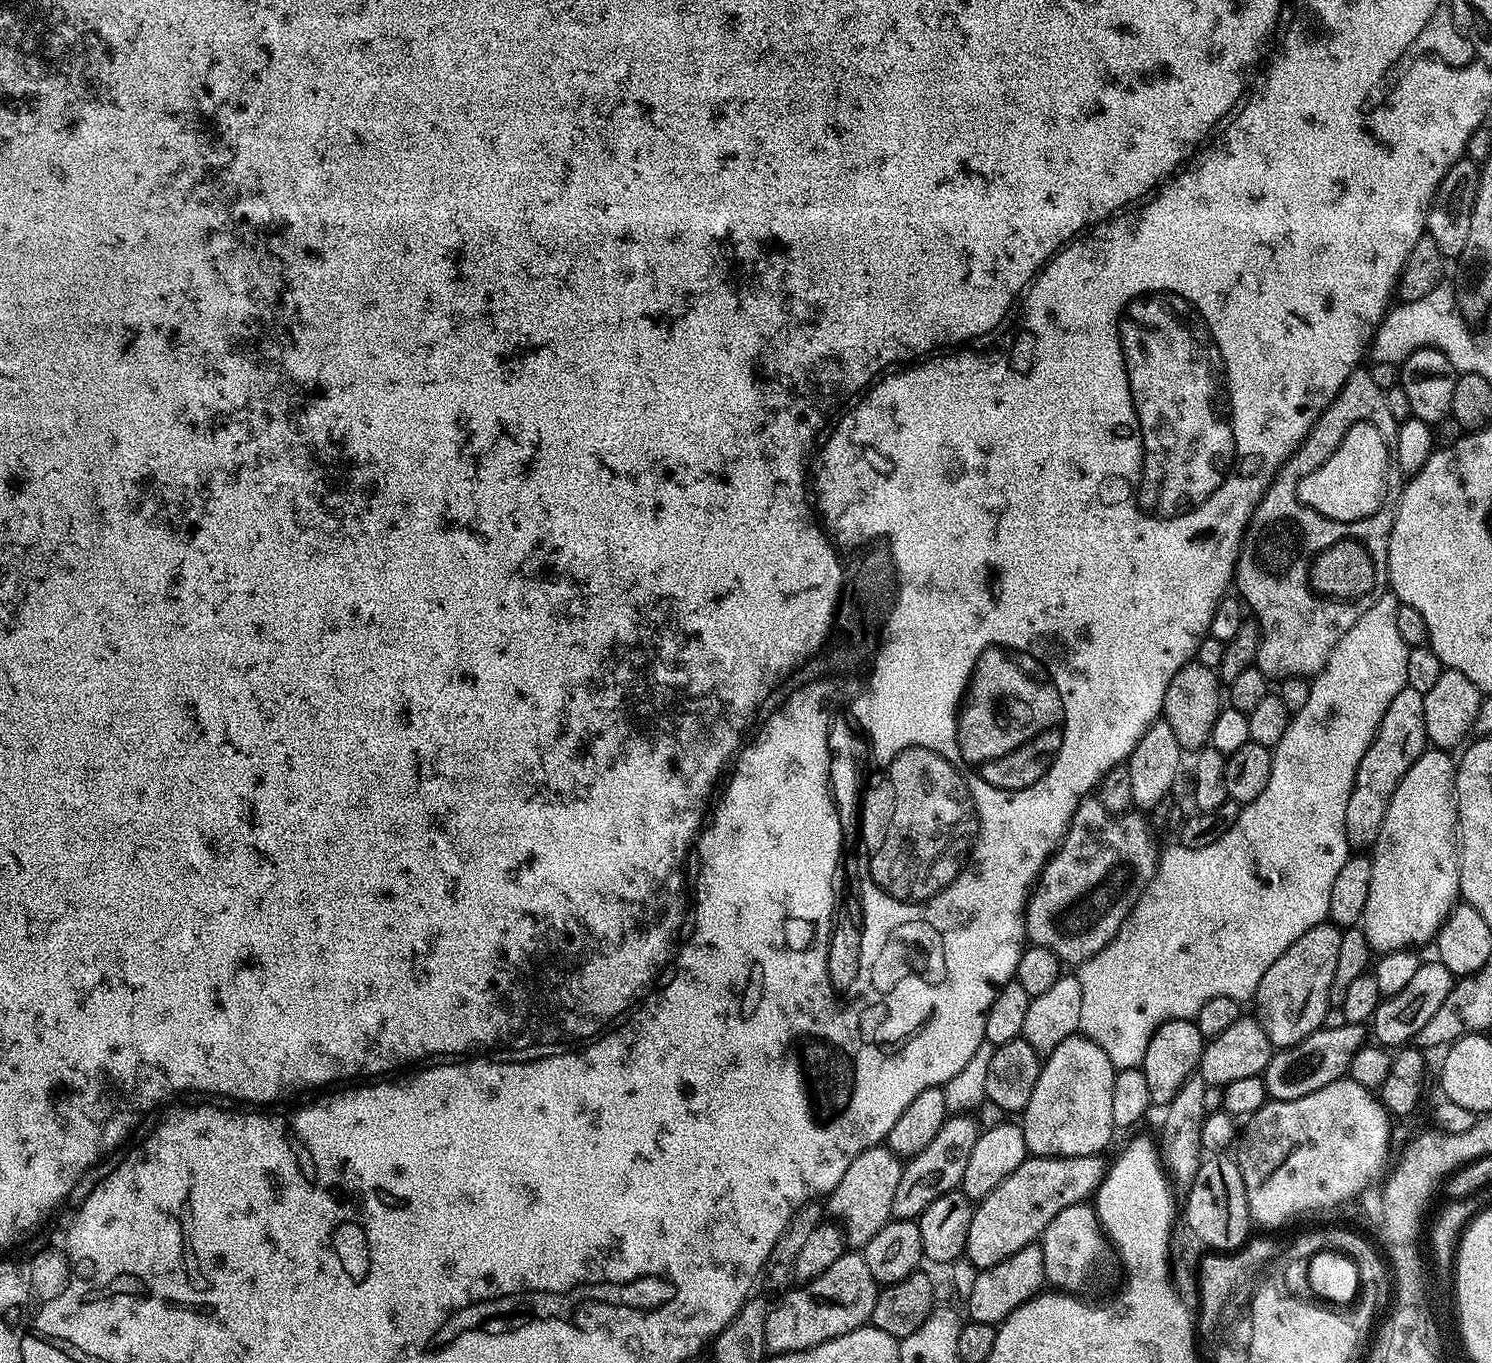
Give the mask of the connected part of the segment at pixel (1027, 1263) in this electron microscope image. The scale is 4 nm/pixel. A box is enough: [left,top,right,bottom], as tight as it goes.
[967,1243,1045,1326]

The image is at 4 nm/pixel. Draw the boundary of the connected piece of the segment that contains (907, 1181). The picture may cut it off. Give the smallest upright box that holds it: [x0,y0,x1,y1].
[893,1114,982,1220]

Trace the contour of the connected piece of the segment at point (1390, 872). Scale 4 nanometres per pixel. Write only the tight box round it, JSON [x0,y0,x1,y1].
[1362,747,1460,954]

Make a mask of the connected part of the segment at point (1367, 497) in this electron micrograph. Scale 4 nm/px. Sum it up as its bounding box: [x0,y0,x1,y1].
[1294,420,1390,524]

